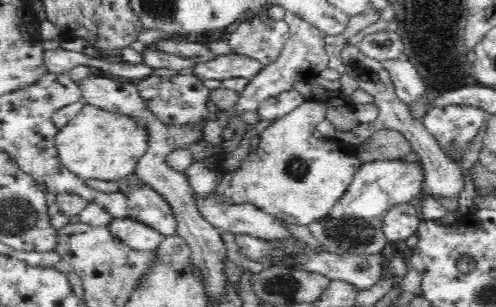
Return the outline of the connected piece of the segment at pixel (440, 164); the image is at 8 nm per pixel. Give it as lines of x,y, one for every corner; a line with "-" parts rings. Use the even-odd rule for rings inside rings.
356,46
343,48
341,58
346,66
346,74
352,75
359,84
359,89
363,89
374,97
379,113
375,121
359,124
353,131
353,139
347,139
347,143
359,145
365,141
365,137
373,135
377,130
391,129
398,131
409,142
412,149
418,153
420,159
425,164
425,181
424,196
431,196
437,199
457,199
463,187
465,187
465,175
461,170
459,162
455,162
441,150
440,143
437,138
424,126
423,117
421,115
413,115
407,110
407,106
397,99
394,92
392,77
382,63
375,59
364,57

